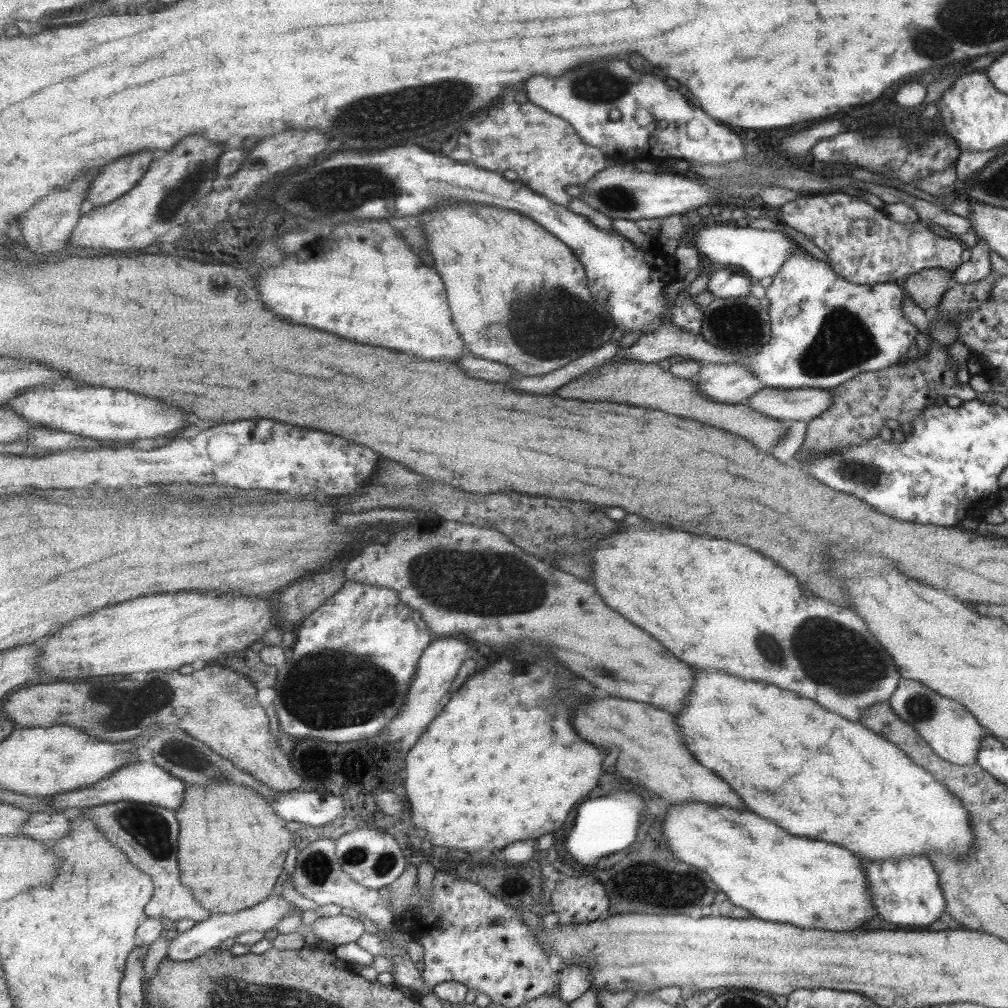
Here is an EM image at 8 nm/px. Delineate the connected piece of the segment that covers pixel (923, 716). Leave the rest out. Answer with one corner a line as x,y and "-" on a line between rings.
903,679
890,696
888,705
903,723
914,729
931,748
933,754
941,760
955,765
976,762
980,742
988,732
959,701
936,693
918,680

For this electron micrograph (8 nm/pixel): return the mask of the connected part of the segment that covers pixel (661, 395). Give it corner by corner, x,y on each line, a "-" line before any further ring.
633,359
615,361
610,365
595,369
595,372
585,372
567,384
567,388
559,388
553,392
553,396
561,398
575,398
575,400
591,400
591,402
619,402
619,404
635,404
635,406
647,406
663,412
671,412
677,416
695,418
699,422
715,424
717,428
725,428
731,432
737,432
741,436
747,436
753,444
759,444
759,448
767,450
769,446
777,444
783,438
789,423
781,422
773,417
765,416
744,403
729,404
715,402
705,396
693,378
683,380
668,370
663,370
658,363
644,363

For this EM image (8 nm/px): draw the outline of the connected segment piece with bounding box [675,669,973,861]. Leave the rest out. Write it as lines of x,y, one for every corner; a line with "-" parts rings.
696,669
696,671
698,679
694,684
694,690
688,696
684,710
675,715
675,720
679,720
679,726
683,728
683,736
687,736
687,744
691,744
691,752
699,759
699,762
703,766
715,770
715,774
723,776
723,780
727,780
735,788
735,792
739,792
743,796
743,800
747,802
747,806
753,812
759,812
759,816
767,816
769,820
775,820
775,824
779,824
779,828
785,829
793,836
837,844
841,848
850,850
859,859
865,858
868,861
899,861
899,859
911,856
925,856
929,850
937,850
937,852
941,850
945,856
951,856
951,858
965,858
969,854
969,848
973,844
973,834
969,828
969,816
967,816
965,808
961,806
961,802
951,792
947,792
939,782
935,782
931,778
930,772
913,766
911,760
901,750
897,750
891,742
875,736
873,732
863,728
861,724
847,722
833,712
825,712
823,708
819,708
815,702
811,702
808,698
805,700
793,692
783,692
783,689
777,688
773,684
737,678
720,670

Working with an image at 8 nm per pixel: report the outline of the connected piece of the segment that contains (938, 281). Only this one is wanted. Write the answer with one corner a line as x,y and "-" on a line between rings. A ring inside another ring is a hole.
927,268
906,276
902,281
907,296
923,310
937,307
954,282
954,274
942,268

